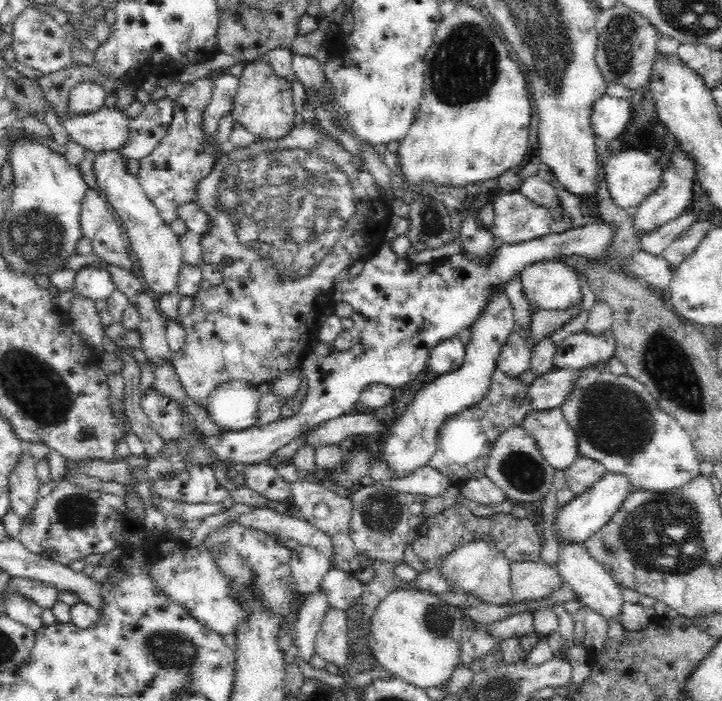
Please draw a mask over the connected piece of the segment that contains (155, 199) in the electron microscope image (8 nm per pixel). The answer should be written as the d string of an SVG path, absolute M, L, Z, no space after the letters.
M225 69L215 75L208 74L204 78L185 84L180 96L173 101L172 120L167 134L148 156L139 160L140 169L135 177L166 224L172 224L180 218L179 206L196 200L200 182L208 178L217 158L222 156L222 153L216 153L216 131L206 131L203 114L206 113L212 98L213 80L227 71L228 69Z

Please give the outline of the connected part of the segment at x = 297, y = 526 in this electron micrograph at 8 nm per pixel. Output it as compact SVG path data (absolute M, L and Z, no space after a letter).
M258 508L242 514L237 522L264 533L275 533L282 541L290 540L300 545L313 546L328 557L330 568L333 568L335 554L332 537L299 515L283 515L274 509Z

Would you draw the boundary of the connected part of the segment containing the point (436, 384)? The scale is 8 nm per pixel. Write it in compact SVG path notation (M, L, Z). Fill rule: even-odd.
M504 291L498 292L491 298L490 305L483 310L482 317L470 328L471 339L465 346L465 359L462 366L426 384L390 427L381 461L388 463L389 467L397 472L398 477L408 476L414 468L429 464L437 448L437 434L442 424L450 416L459 414L484 399L497 366L500 346L516 327L512 316L512 305L508 297Z

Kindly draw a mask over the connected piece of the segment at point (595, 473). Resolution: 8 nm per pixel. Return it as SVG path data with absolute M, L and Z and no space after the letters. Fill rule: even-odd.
M580 456L563 471L566 475L567 487L578 496L588 490L596 480L602 478L605 466L596 460Z

